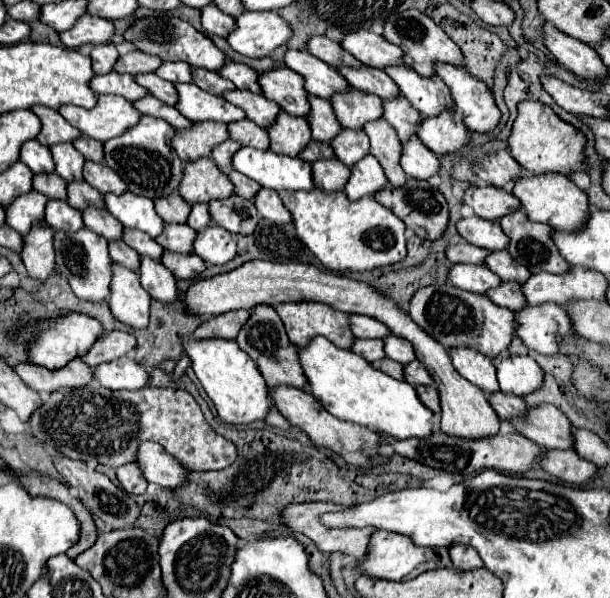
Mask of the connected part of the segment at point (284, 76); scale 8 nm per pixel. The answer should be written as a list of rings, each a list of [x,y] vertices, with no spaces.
[[[283,66],[283,68],[261,72],[257,82],[261,86],[263,96],[277,102],[279,108],[283,108],[285,112],[293,116],[305,116],[305,112],[309,112],[303,80],[291,68]]]

